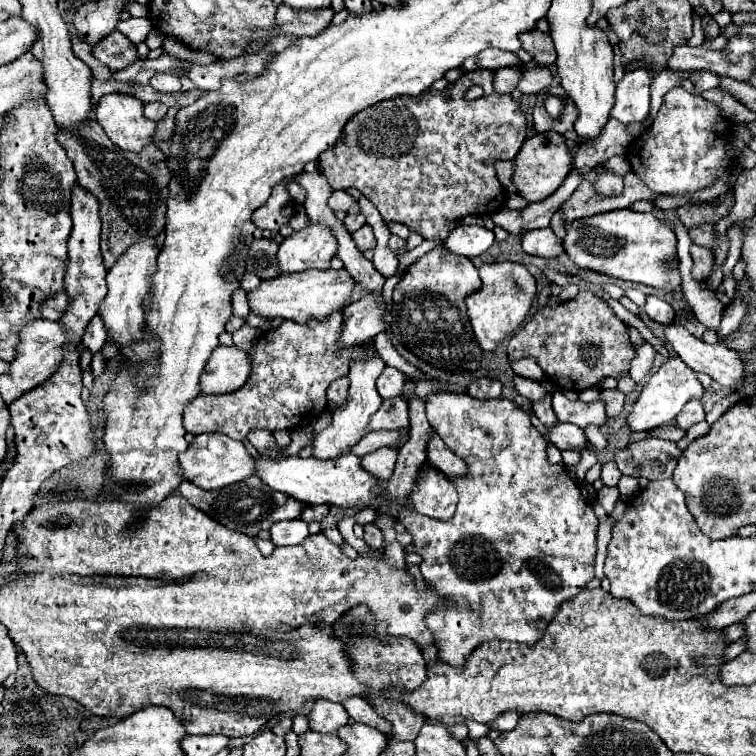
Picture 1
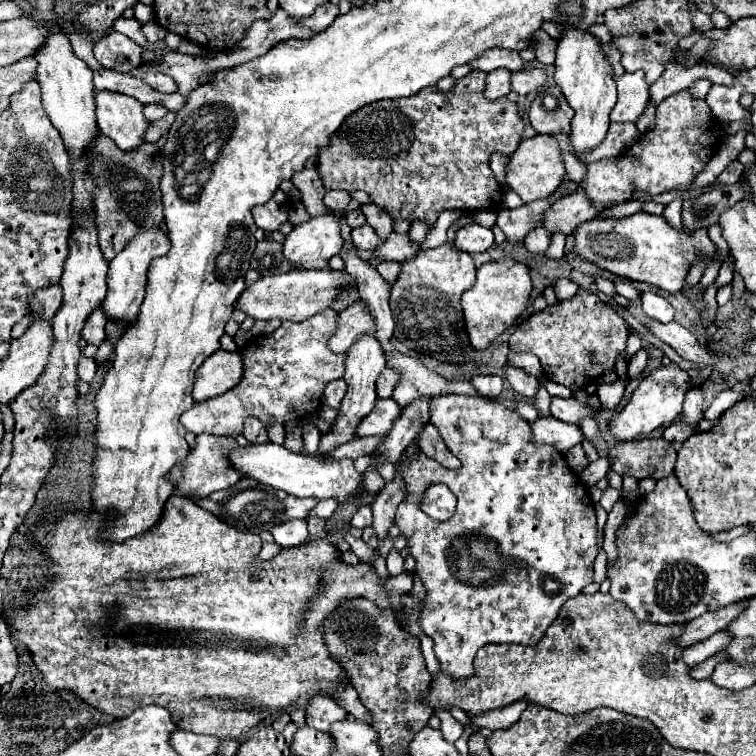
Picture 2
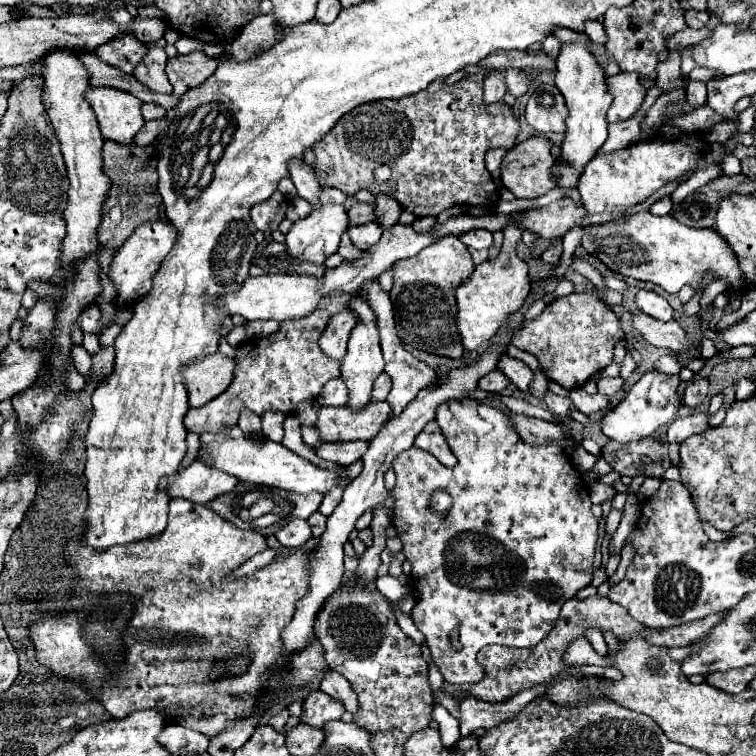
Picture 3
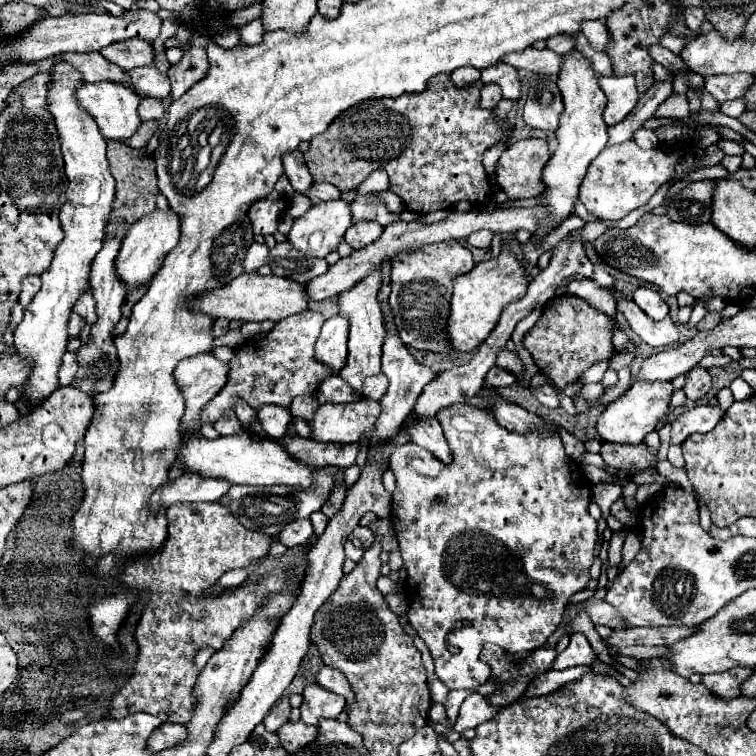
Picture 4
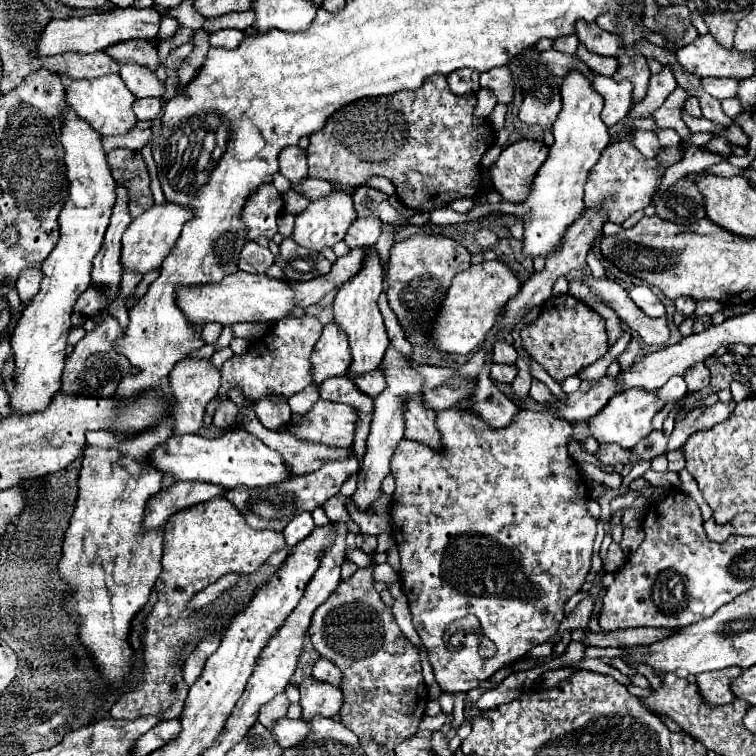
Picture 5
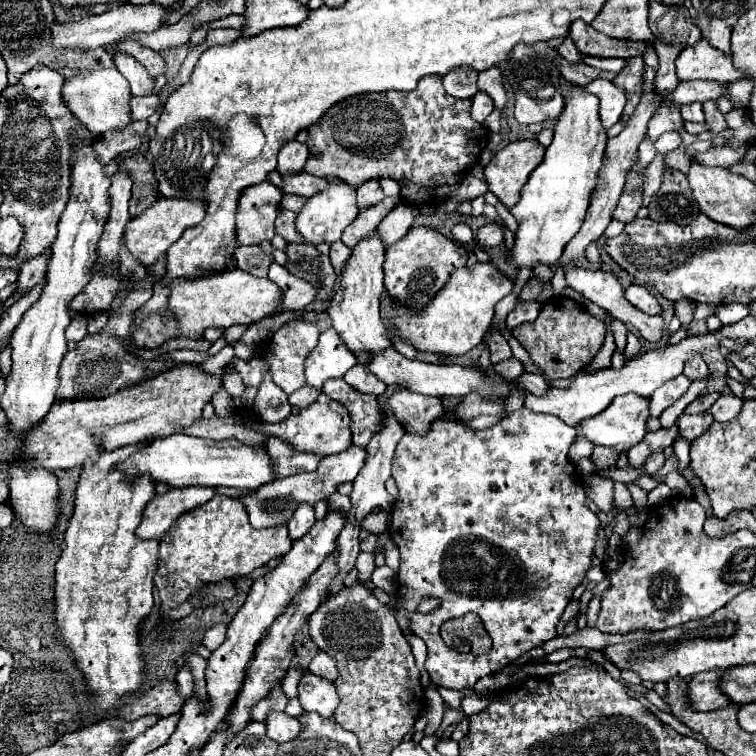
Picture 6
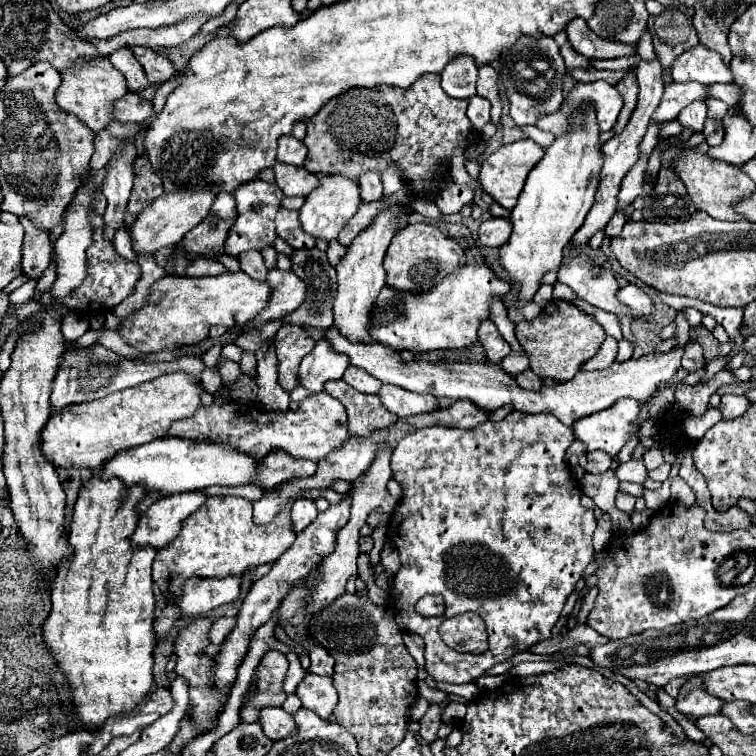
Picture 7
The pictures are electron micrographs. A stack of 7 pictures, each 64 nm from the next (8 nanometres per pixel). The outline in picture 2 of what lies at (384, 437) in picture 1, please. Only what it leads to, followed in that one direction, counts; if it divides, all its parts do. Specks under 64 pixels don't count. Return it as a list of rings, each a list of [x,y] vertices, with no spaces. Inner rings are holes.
[[[352,438],[352,442],[346,442],[344,446],[338,446],[336,450],[332,450],[332,454],[328,454],[332,460],[340,460],[340,458],[360,458],[366,456],[370,452],[374,452],[374,448],[380,444],[380,438]]]

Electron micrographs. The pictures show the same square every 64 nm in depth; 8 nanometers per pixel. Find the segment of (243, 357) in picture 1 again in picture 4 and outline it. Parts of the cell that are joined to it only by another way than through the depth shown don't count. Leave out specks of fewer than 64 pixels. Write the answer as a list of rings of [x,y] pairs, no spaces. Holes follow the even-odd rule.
[[[196,354],[180,360],[174,370],[174,378],[186,400],[186,410],[180,424],[182,434],[192,434],[198,430],[200,410],[226,384],[226,372],[228,362],[216,360],[214,354]]]

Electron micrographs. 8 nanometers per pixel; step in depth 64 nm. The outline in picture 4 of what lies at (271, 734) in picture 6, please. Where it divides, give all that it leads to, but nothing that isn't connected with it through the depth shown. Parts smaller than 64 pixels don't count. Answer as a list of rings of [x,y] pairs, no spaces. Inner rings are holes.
[[[302,720],[286,722],[276,734],[288,752],[296,752],[308,746],[316,738],[316,726],[308,726]]]

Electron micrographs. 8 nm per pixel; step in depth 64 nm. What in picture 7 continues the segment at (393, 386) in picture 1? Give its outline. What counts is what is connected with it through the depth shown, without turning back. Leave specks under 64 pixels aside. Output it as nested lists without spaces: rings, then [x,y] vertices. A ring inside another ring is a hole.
[[[348,366],[348,370],[344,372],[344,380],[358,392],[366,392],[366,394],[376,394],[380,388],[380,382],[376,378],[372,378],[366,370],[356,366]]]

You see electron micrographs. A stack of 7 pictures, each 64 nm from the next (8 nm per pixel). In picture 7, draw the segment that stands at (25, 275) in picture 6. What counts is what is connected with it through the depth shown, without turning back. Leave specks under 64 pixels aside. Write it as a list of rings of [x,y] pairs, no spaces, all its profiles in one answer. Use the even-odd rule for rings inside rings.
[[[22,218],[20,224],[26,230],[22,248],[22,270],[24,274],[28,274],[28,278],[40,278],[44,268],[50,264],[50,238],[42,230],[36,230],[30,218]]]

